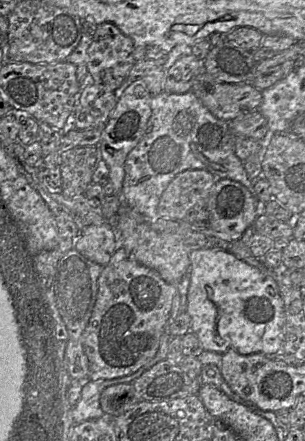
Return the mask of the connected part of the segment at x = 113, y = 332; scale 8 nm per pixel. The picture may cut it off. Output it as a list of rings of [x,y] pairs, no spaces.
[[[118,246],[99,276],[94,309],[83,333],[83,348],[89,362],[89,380],[128,376],[148,363],[157,353],[176,293],[176,286],[167,283],[154,269],[133,259],[123,246]]]

